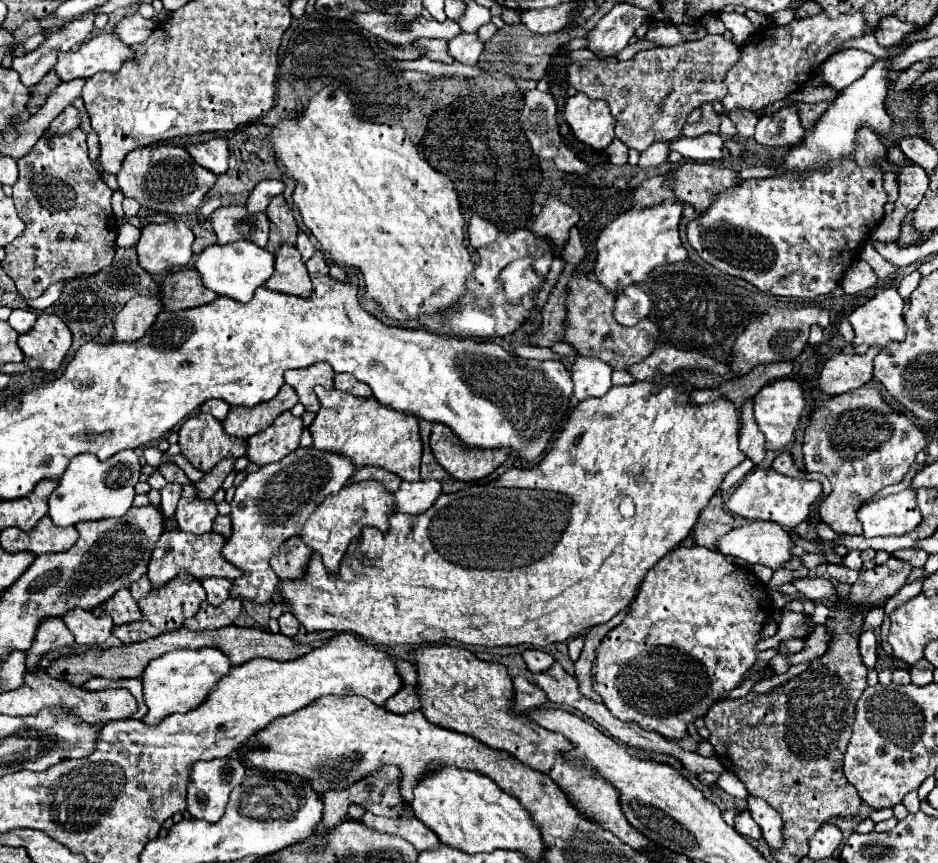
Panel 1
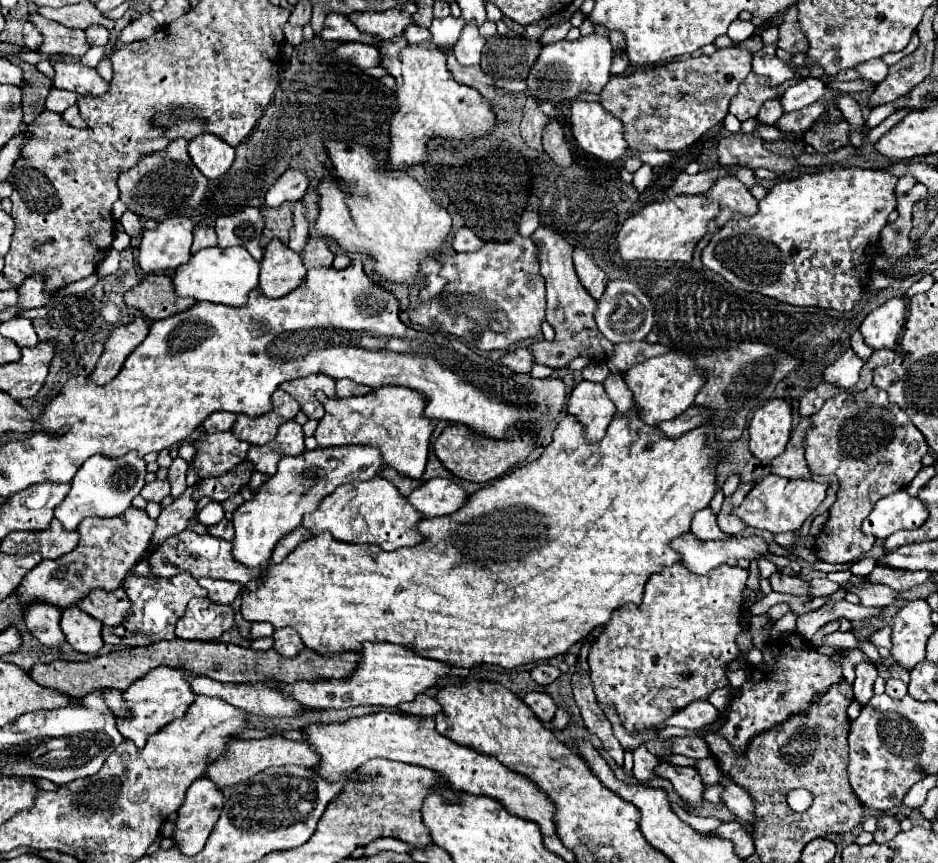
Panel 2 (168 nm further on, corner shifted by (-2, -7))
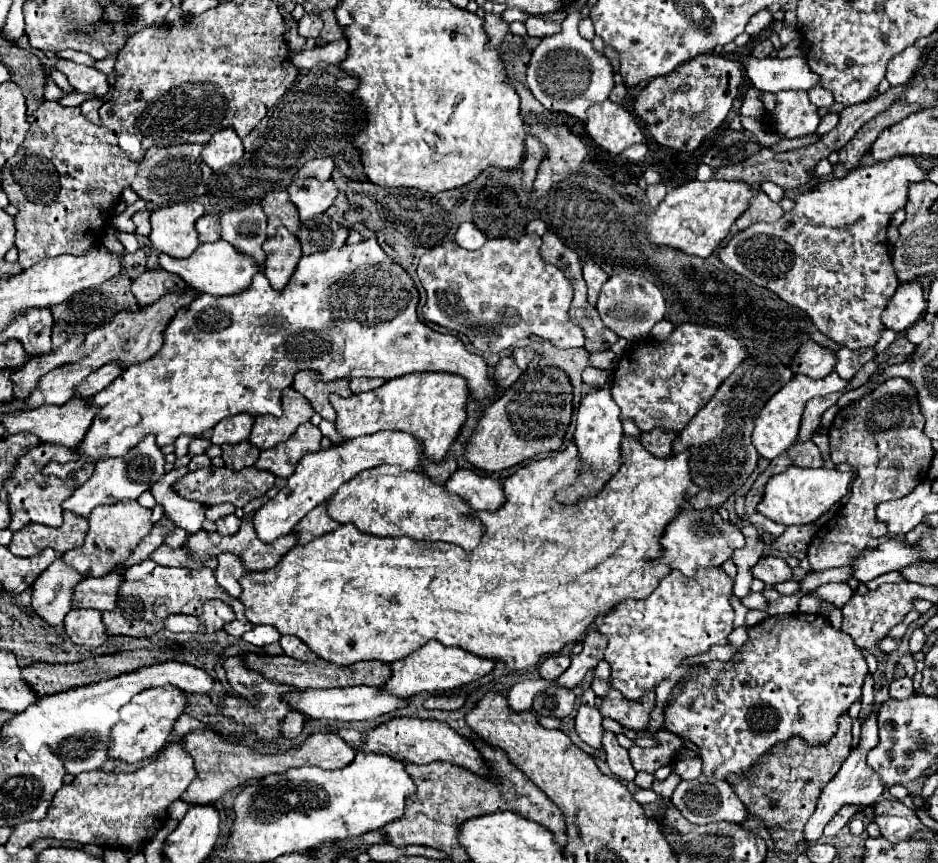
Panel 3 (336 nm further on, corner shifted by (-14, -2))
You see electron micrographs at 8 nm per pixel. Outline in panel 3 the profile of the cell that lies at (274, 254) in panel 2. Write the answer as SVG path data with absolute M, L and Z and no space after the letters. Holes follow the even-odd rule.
M278 228L276 236L266 240L264 252L266 252L266 262L264 262L266 278L270 280L274 290L284 290L302 258L302 248L298 238L290 234L286 228Z

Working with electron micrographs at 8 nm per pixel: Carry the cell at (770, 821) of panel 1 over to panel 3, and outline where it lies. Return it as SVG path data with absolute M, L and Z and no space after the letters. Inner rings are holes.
M782 614L770 616L748 630L750 638L742 646L734 662L708 662L704 670L694 674L678 694L670 696L666 708L666 730L692 740L700 748L704 774L716 774L720 780L728 776L744 776L774 744L786 742L790 736L802 736L812 744L830 740L836 732L840 712L848 712L850 704L860 700L864 676L868 672L860 648L846 632L838 632L818 614Z

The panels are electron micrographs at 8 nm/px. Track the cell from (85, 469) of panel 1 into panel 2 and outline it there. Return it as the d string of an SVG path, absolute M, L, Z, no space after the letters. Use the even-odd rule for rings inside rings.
M126 453L118 459L110 459L104 455L92 455L74 475L72 489L66 499L56 507L54 517L64 525L64 529L74 531L78 523L86 517L118 517L122 515L132 499L144 487L146 463L138 457L138 453Z

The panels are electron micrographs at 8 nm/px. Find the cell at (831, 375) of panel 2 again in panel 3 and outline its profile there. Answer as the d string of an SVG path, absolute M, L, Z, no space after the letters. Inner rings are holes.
M836 372L828 374L826 378L820 380L810 380L808 376L794 376L790 380L790 384L786 384L782 390L778 390L768 404L762 408L762 412L756 416L754 420L754 432L752 432L752 444L756 446L758 454L774 460L778 458L782 452L786 452L786 448L790 448L790 444L794 444L798 440L798 432L800 432L800 420L802 420L802 412L804 412L804 404L814 398L814 396L824 396L830 394L830 390L844 390L850 384L850 380L840 378Z

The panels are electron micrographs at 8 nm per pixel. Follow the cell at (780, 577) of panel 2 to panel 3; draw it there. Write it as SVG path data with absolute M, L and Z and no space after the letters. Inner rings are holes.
M776 556L762 558L752 568L752 574L754 574L754 578L760 578L768 586L774 586L774 584L780 584L780 582L786 582L786 580L794 578L792 568L786 564L786 560L776 558Z

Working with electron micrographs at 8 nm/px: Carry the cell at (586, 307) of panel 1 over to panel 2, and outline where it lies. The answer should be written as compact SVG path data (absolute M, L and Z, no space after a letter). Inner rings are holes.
M538 227L532 235L536 247L538 247L538 263L540 263L540 275L546 281L546 291L548 291L548 309L546 309L546 321L552 325L556 331L554 343L546 341L534 341L530 345L534 363L548 365L552 369L568 365L572 359L580 355L590 355L596 361L606 361L612 355L614 345L606 341L596 329L594 323L594 311L596 311L596 301L588 295L588 291L582 287L582 283L576 277L574 265L572 265L572 247L566 243L562 235L548 227Z

